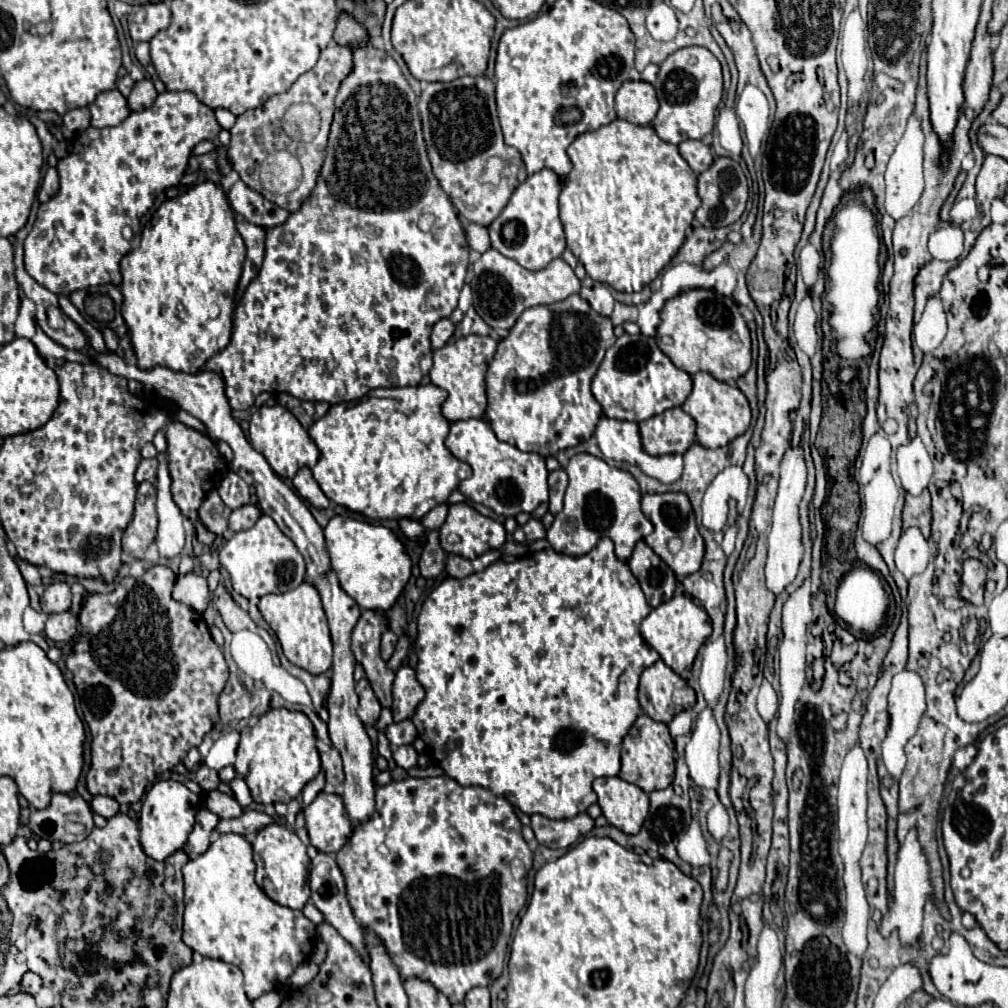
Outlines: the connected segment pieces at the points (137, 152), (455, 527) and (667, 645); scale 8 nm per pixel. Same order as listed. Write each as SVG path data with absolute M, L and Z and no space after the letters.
M188 91L158 95L152 107L130 113L116 127L88 127L74 141L72 153L58 161L60 191L40 205L36 223L26 237L26 271L56 295L70 295L90 285L120 285L120 259L131 249L130 241L122 235L123 228L140 229L140 219L152 207L156 195L180 183L194 145L204 139L216 139L218 133L220 125L214 111Z
M464 503L450 505L446 523L440 527L442 549L466 559L476 559L482 553L500 549L504 541L504 525L480 515Z
M676 595L670 601L666 601L664 605L652 609L652 613L642 621L642 637L646 639L646 643L650 647L654 647L660 655L660 659L674 671L674 673L682 673L684 669L690 669L698 649L704 645L704 641L710 637L712 633L712 623L708 613L698 607L692 597L688 595Z

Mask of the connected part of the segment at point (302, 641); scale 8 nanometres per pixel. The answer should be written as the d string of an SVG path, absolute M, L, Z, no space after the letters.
M308 581L298 585L292 591L280 595L264 595L258 603L258 609L264 621L276 633L284 655L290 663L300 669L306 669L312 675L320 675L332 665L332 639L328 637L328 621L324 621L324 609L320 605L320 593Z

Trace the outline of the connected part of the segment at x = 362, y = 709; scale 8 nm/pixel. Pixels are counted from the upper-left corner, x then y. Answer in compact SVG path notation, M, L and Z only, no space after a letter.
M358 681L356 685L356 693L358 693L359 703L358 703L358 717L364 725L374 725L380 717L380 703L373 692L372 688L368 686L368 681Z

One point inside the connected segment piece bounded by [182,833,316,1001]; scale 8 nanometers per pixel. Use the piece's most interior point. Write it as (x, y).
(228, 917)

